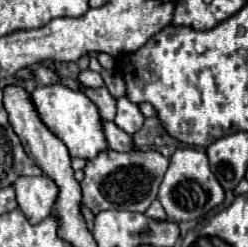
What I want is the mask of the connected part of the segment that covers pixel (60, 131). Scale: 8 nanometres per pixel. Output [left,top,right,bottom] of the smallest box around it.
[31,84,107,160]

